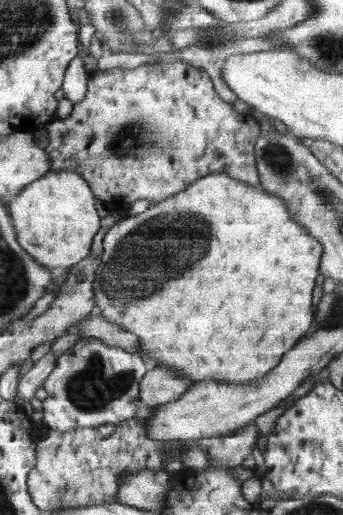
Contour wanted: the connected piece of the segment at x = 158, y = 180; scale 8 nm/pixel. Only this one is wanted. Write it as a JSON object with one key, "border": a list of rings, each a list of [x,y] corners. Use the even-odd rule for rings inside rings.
{"border":[[[180,60],[167,63],[147,63],[139,65],[133,69],[114,68],[102,72],[92,74],[88,82],[88,91],[83,102],[74,104],[74,109],[66,119],[59,119],[59,122],[49,124],[49,136],[51,136],[51,144],[46,146],[47,152],[51,152],[51,160],[55,164],[56,172],[73,171],[79,173],[94,189],[95,196],[103,202],[115,202],[124,208],[137,202],[137,200],[148,200],[152,203],[158,203],[170,196],[177,195],[178,192],[185,190],[196,180],[209,176],[213,173],[226,173],[242,180],[251,186],[261,186],[260,172],[258,171],[258,163],[256,156],[256,144],[259,137],[263,134],[265,127],[256,118],[253,112],[239,113],[235,110],[233,104],[225,102],[219,92],[215,90],[209,74],[203,69],[189,66]],[[59,134],[66,134],[65,142],[61,141]]]}

